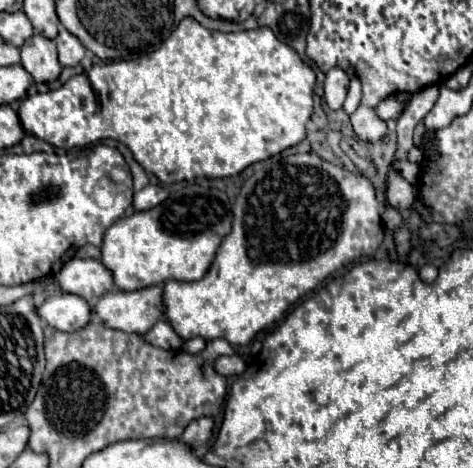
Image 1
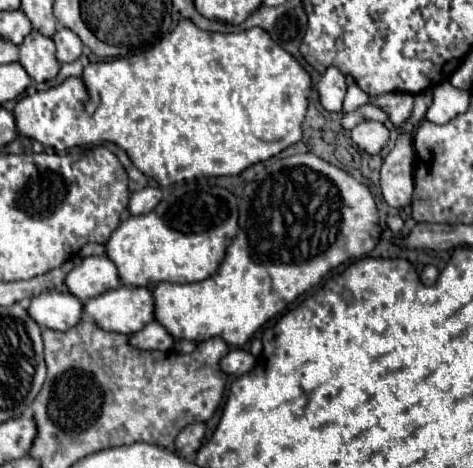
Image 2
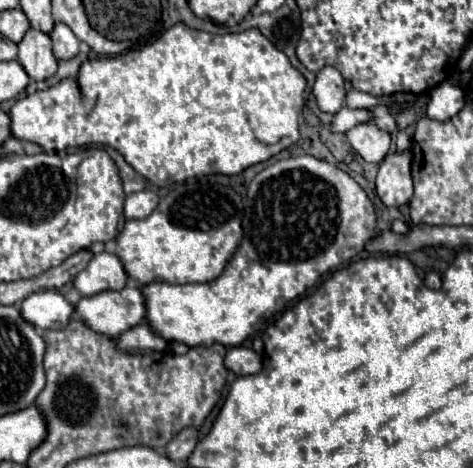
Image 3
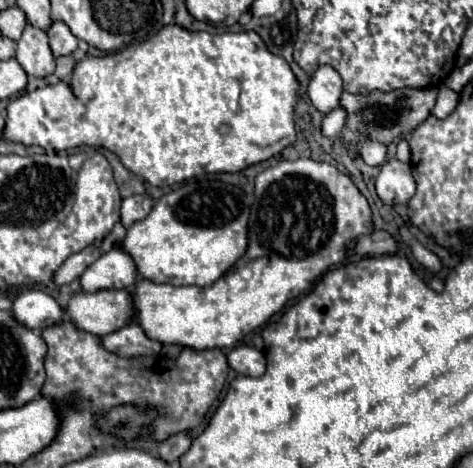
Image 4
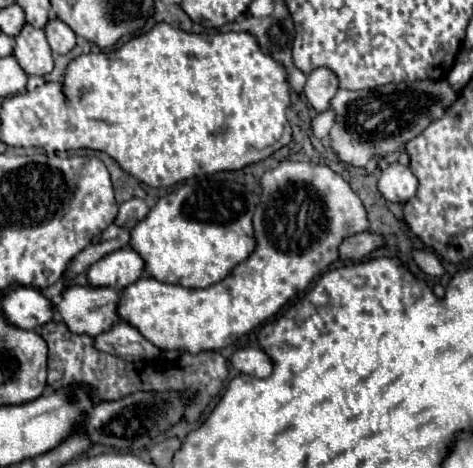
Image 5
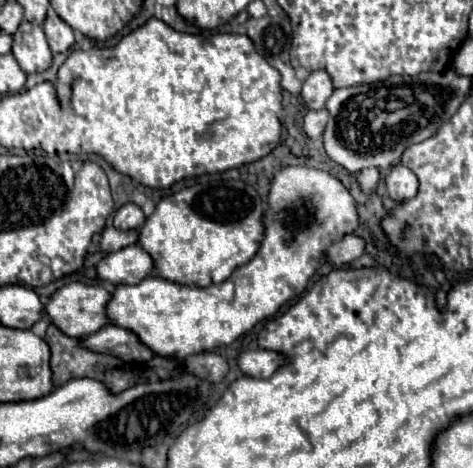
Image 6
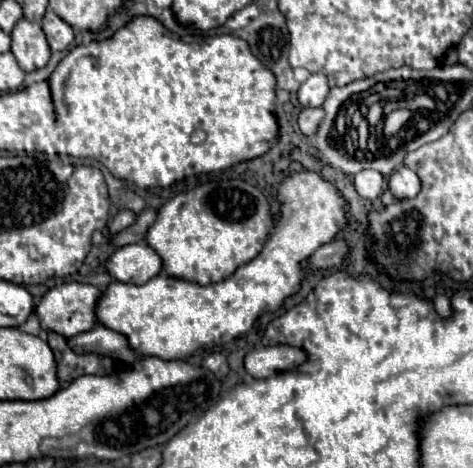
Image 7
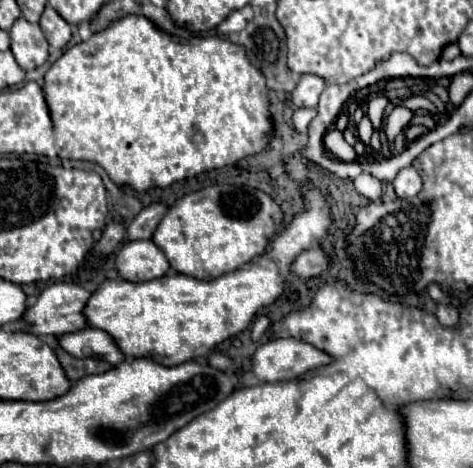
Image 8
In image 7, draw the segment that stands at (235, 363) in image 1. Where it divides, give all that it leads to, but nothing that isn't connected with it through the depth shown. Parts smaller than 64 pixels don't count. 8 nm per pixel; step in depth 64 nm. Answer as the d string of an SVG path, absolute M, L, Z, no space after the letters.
M276 344L276 346L260 346L254 352L246 354L244 366L246 372L254 378L272 378L280 372L296 370L308 360L308 354L302 348L290 344Z

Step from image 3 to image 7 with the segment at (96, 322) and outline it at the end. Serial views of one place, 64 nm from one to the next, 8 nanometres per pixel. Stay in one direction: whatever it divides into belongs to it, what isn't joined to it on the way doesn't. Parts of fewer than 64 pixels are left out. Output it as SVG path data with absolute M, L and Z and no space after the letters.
M68 282L68 284L58 284L54 288L50 288L42 300L38 302L38 306L34 308L34 314L40 320L42 330L46 332L56 332L64 338L76 336L80 332L86 332L90 328L96 326L96 318L94 318L94 306L96 300L100 298L100 290L96 286L90 284L78 284L78 282Z

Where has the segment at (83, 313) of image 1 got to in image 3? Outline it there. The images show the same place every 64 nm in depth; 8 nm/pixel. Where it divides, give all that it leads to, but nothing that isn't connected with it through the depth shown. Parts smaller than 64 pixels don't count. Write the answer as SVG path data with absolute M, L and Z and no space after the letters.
M50 290L26 296L18 308L22 318L36 328L64 328L74 312L74 306L62 294Z

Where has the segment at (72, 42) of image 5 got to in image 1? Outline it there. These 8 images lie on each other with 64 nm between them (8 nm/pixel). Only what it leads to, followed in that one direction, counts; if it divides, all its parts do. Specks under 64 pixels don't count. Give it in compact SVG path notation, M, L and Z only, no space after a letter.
M60 28L56 36L56 46L58 46L58 60L62 66L76 66L86 52L82 42L74 34L70 34L66 28Z

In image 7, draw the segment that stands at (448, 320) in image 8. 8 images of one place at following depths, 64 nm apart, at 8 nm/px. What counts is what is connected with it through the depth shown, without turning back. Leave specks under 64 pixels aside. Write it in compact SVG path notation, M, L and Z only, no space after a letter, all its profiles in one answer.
M436 296L434 298L434 308L440 318L450 318L452 316L452 304L446 296Z

